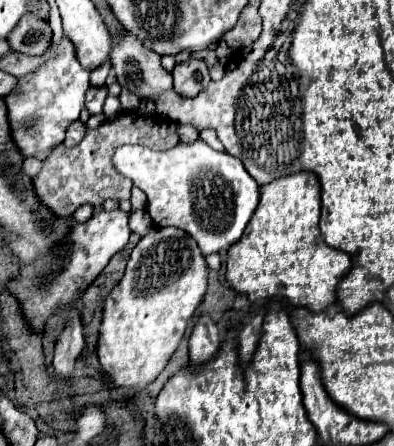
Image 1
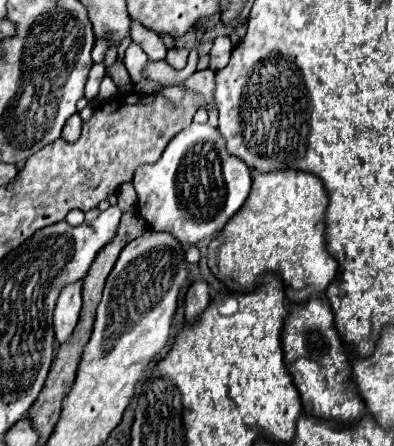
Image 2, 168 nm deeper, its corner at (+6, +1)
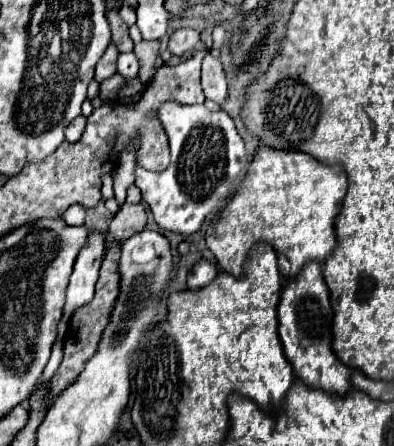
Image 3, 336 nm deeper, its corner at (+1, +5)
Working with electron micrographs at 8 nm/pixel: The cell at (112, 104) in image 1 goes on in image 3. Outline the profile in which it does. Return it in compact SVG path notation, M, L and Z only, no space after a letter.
M133 53L119 55L119 59L117 59L117 73L119 75L133 79L133 77L137 77L137 71L139 71L139 63L137 63L137 57Z

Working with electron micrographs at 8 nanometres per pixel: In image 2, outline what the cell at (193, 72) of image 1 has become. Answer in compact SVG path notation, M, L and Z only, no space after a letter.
M170 49L166 55L166 61L174 67L174 69L184 69L186 61L188 61L188 49Z

